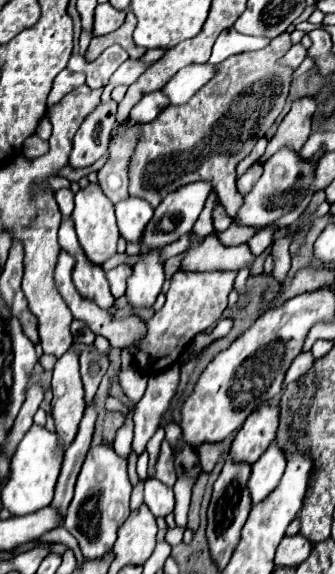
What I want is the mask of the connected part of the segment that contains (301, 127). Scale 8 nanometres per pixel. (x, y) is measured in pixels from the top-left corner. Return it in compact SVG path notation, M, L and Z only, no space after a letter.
M300 98L292 104L292 110L286 114L282 124L278 126L274 138L268 142L266 152L260 158L260 164L266 164L280 148L292 148L292 152L300 152L304 142L310 136L312 116L316 112L314 98Z

